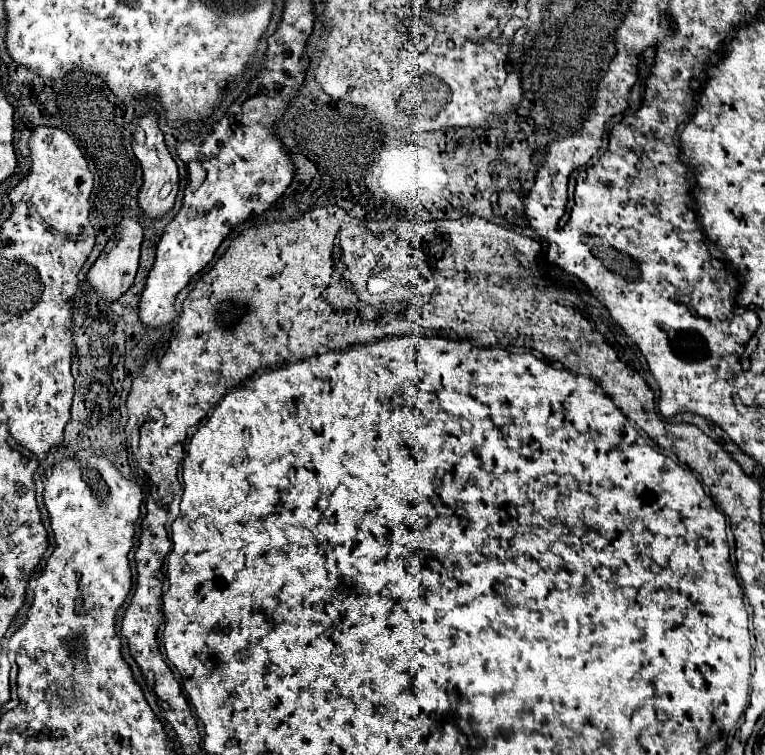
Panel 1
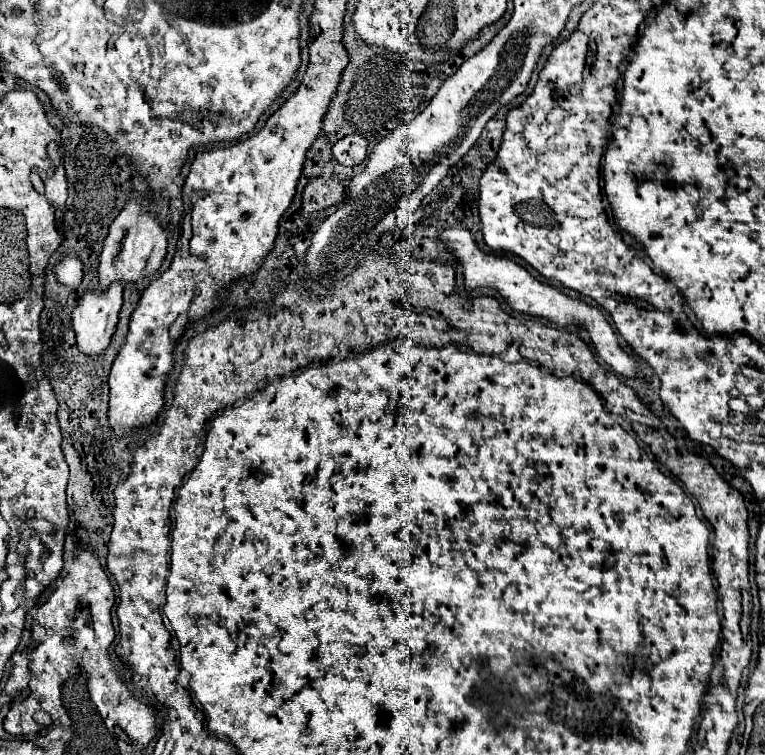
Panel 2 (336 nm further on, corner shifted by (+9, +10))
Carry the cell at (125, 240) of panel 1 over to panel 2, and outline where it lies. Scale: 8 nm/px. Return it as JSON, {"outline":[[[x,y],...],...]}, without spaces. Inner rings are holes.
{"outline":[[[112,283],[112,287],[108,287],[106,293],[88,291],[80,299],[80,303],[76,305],[74,315],[72,315],[72,325],[74,325],[74,331],[76,331],[76,343],[78,343],[80,353],[84,353],[88,357],[104,355],[104,351],[108,349],[112,335],[116,331],[120,309],[122,309],[122,285],[120,283]]]}

